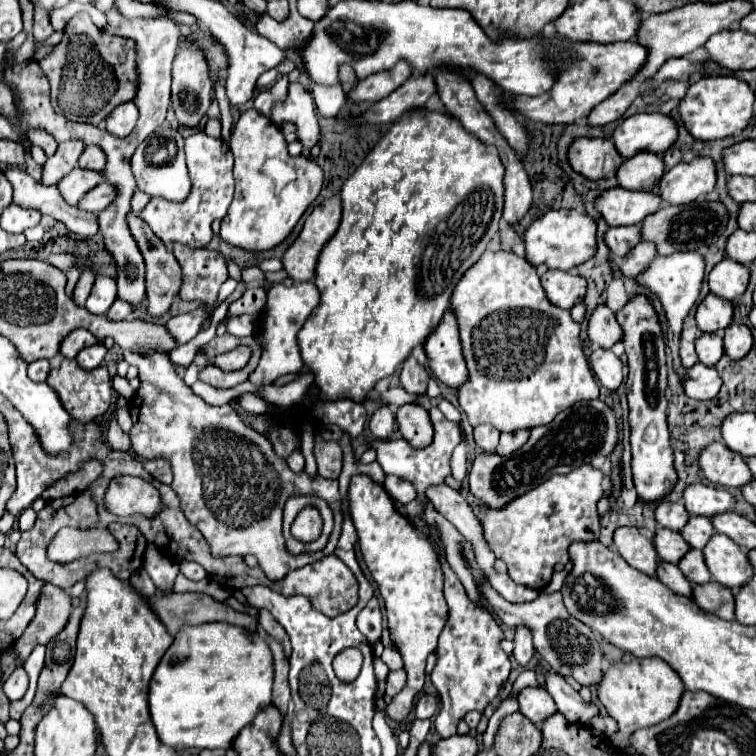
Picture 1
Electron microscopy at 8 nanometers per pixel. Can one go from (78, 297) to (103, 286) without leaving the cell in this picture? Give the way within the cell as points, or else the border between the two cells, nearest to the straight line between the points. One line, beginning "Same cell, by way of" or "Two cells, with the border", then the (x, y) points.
Two cells, with the border (85, 307), (86, 300), (88, 299), (88, 296), (91, 294), (91, 289), (95, 280), (95, 275)

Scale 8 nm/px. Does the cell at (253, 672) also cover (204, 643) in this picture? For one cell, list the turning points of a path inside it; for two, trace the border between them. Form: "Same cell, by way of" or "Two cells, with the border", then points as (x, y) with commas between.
Same cell, by way of (228, 653)

